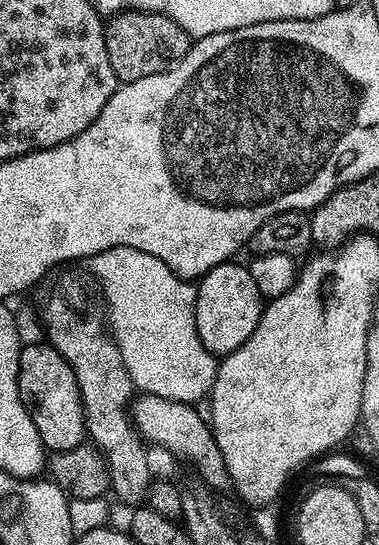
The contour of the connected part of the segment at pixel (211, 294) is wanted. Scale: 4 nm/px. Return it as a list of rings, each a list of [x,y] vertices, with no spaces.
[[[242,262],[219,263],[199,280],[196,287],[196,324],[198,337],[211,355],[223,357],[234,353],[258,329],[260,314],[265,304],[254,277],[250,277],[247,266]]]

